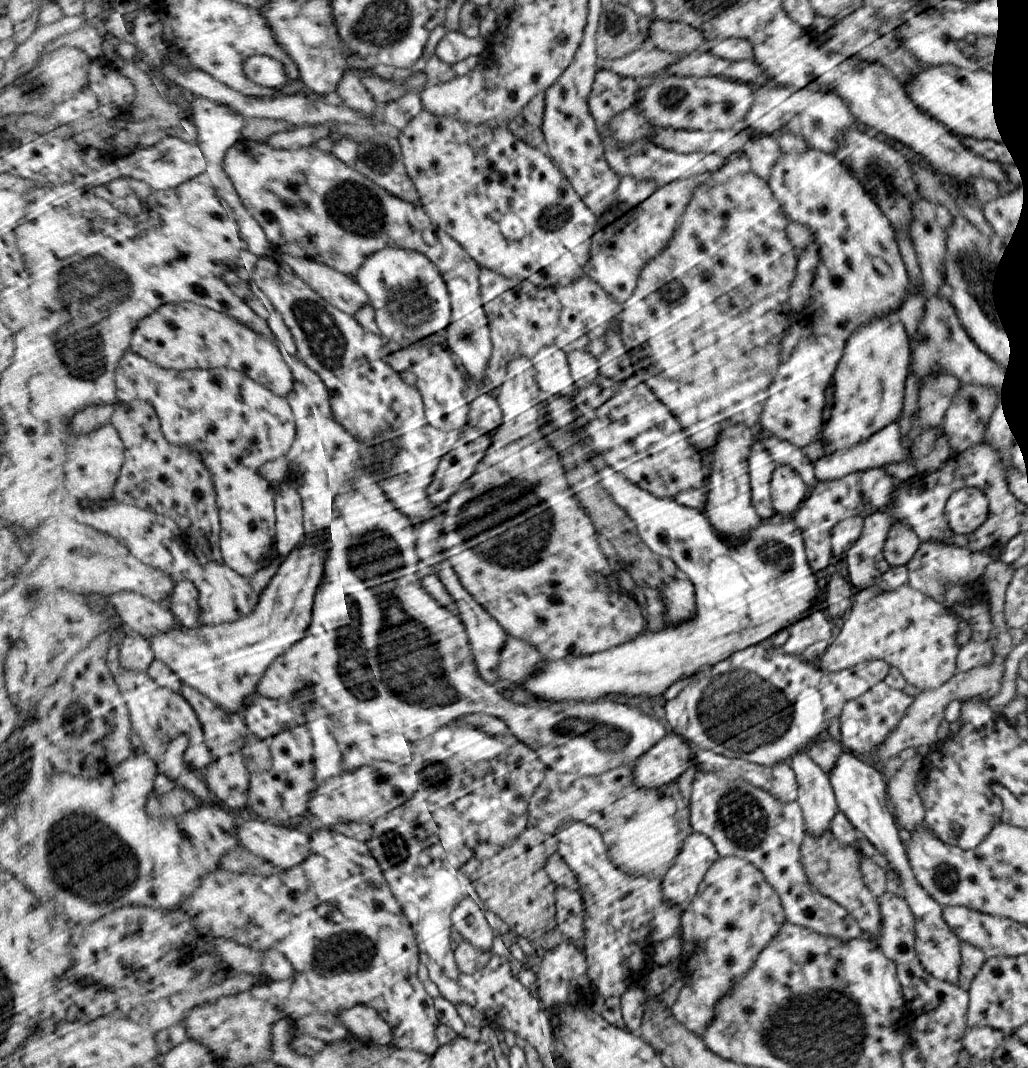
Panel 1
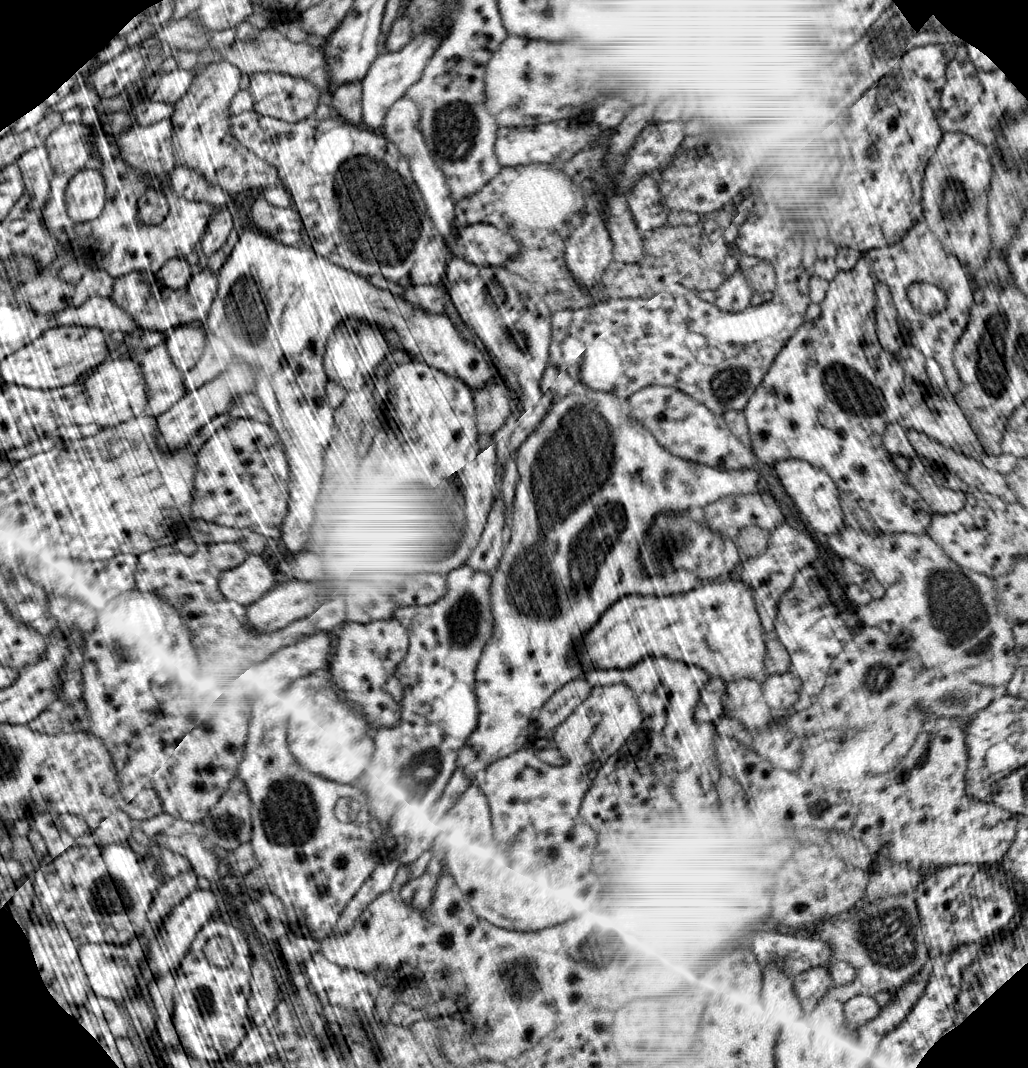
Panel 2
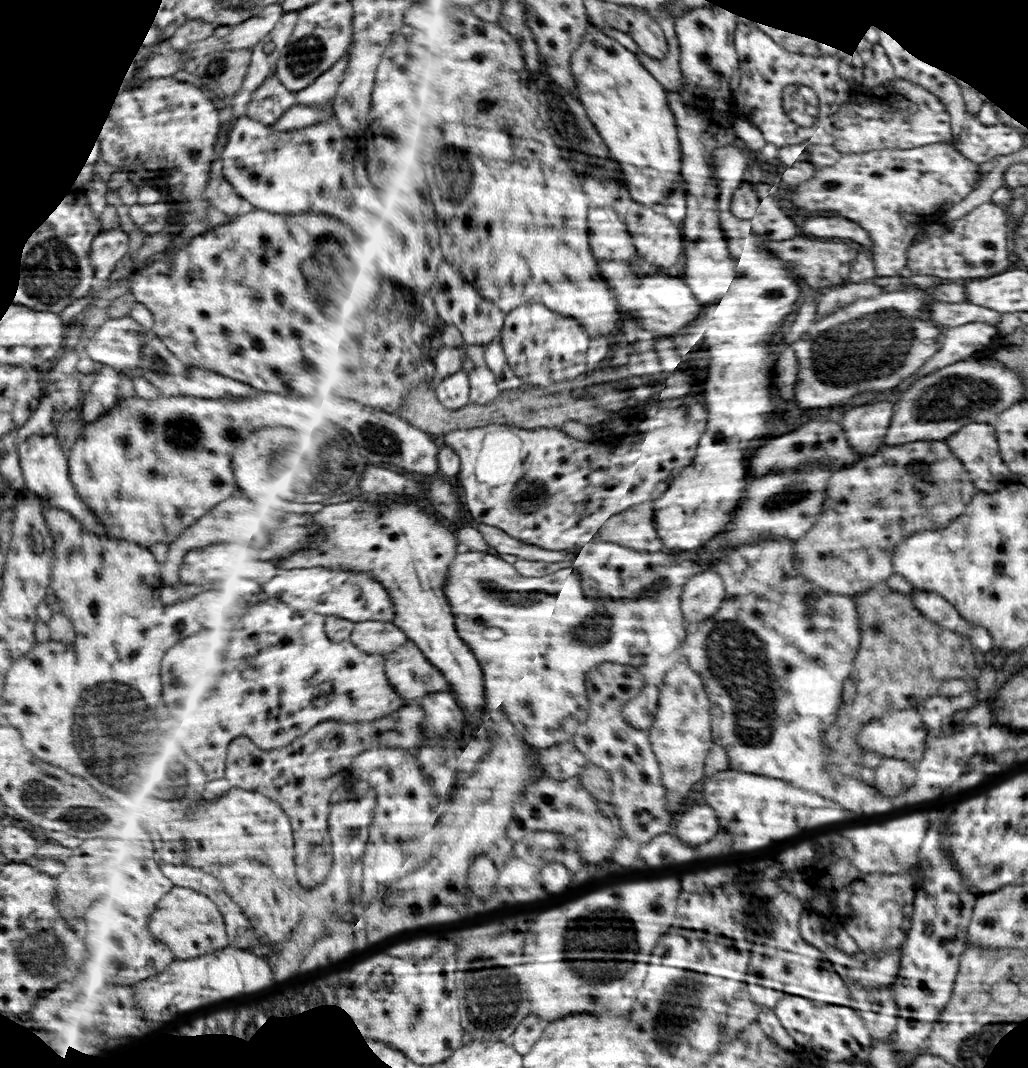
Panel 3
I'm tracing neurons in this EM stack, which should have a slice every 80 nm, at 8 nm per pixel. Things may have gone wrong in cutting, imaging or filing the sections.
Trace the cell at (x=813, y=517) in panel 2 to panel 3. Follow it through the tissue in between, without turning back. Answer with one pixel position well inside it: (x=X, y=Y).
(x=700, y=822)

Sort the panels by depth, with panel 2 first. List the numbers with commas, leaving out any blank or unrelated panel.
2, 1, 3

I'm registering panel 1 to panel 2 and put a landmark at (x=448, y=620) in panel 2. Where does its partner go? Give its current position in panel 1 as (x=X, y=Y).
(x=414, y=472)

